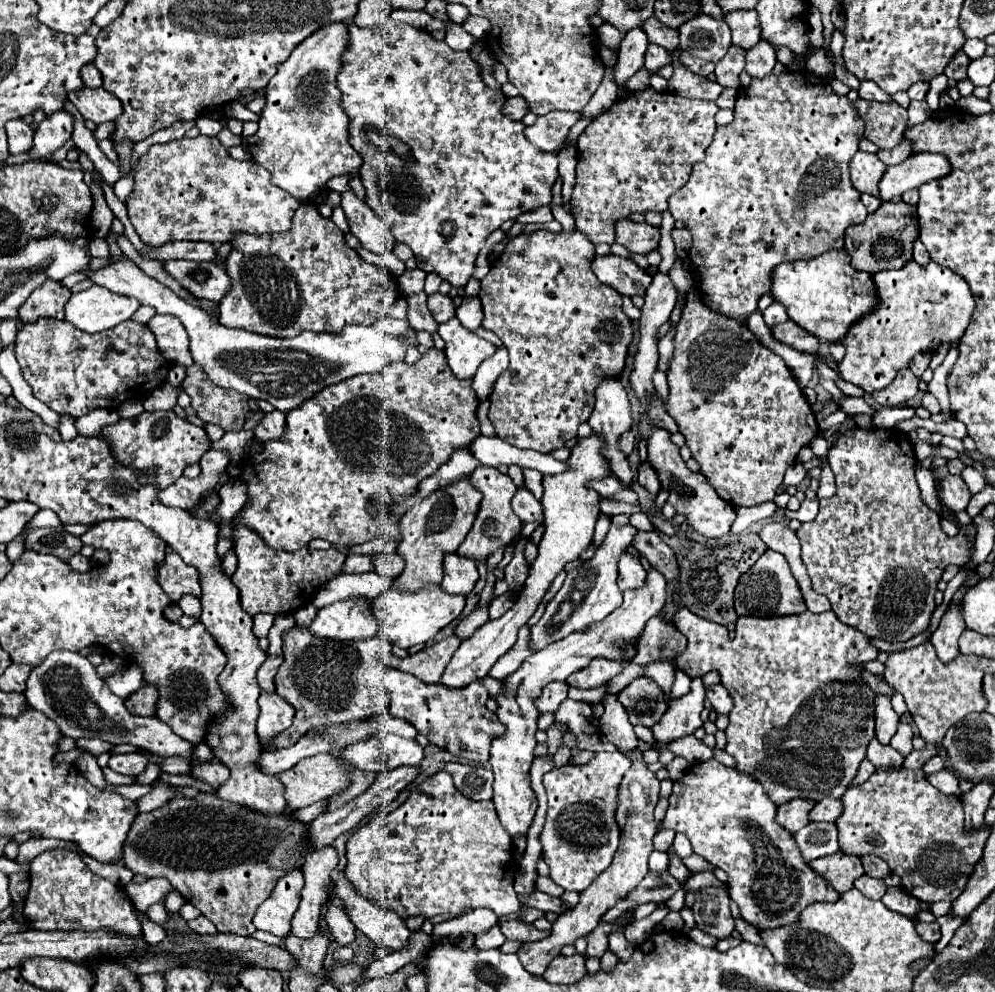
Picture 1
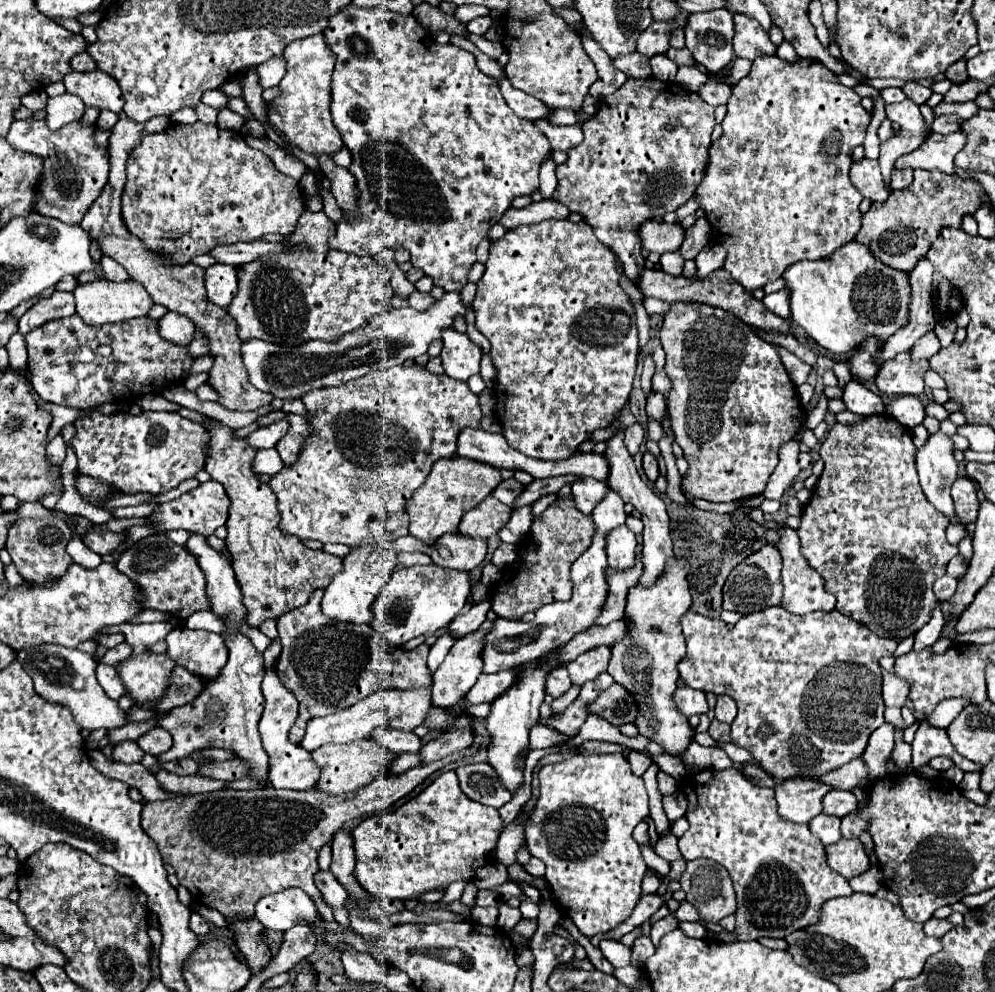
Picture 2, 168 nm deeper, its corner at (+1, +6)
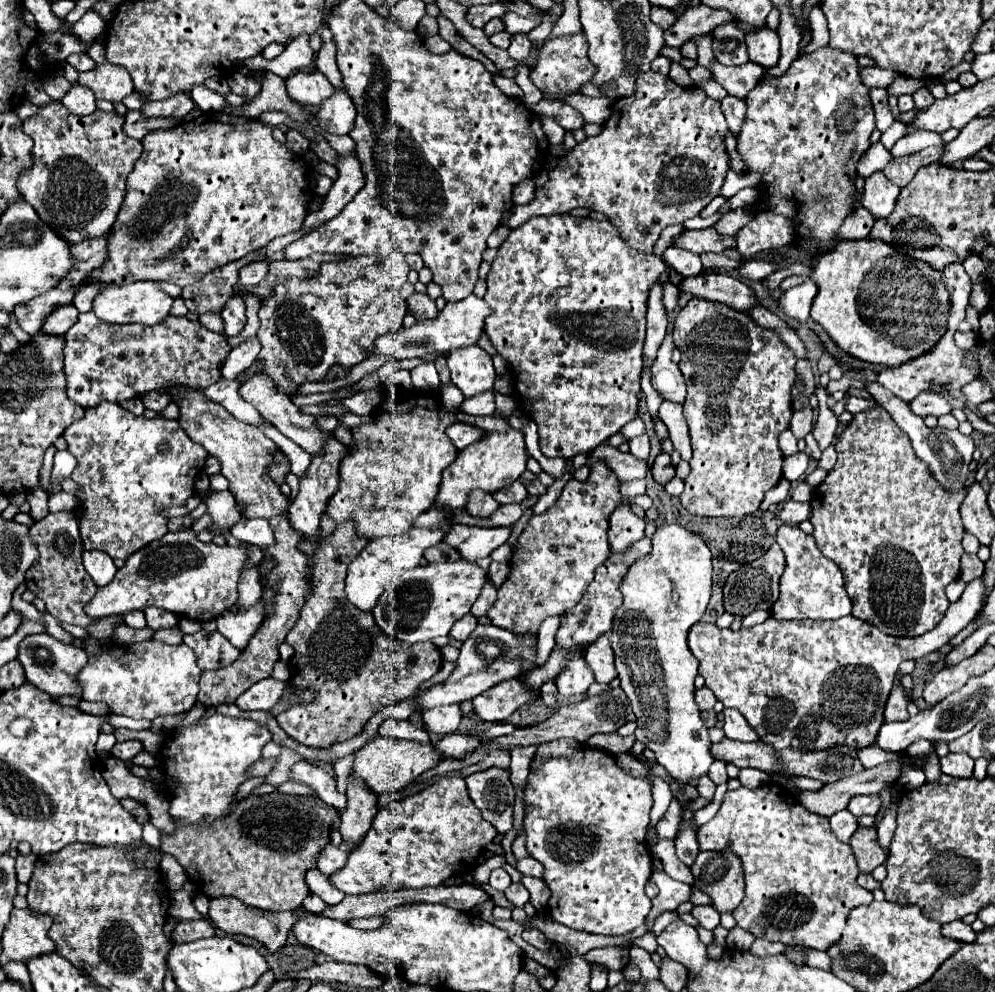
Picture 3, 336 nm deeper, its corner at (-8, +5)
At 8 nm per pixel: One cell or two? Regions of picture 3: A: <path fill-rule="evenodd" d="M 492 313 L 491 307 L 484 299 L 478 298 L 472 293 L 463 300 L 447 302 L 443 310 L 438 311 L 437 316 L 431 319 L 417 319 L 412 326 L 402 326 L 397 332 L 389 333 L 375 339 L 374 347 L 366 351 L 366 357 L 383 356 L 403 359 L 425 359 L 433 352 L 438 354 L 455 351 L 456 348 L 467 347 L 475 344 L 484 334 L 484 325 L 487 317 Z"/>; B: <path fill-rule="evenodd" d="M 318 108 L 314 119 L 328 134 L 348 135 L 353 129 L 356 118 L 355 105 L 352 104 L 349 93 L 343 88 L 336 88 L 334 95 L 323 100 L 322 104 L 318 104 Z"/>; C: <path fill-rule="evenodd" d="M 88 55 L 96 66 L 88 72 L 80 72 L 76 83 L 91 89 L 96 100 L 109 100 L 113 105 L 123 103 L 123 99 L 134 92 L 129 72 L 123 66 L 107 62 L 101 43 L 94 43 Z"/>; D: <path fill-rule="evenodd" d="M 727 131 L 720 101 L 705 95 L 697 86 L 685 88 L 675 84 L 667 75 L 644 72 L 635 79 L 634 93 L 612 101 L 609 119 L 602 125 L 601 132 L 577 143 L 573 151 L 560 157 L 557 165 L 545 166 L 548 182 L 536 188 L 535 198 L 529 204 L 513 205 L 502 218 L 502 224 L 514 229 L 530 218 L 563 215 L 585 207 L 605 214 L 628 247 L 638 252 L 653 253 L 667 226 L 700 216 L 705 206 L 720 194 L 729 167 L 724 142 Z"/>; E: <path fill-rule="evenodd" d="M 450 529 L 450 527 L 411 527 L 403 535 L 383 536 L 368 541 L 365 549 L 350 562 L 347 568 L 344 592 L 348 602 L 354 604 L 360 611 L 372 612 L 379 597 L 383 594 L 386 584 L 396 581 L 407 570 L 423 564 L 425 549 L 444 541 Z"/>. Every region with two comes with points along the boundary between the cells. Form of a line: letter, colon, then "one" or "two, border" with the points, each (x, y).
A: one
B: one
C: one
D: one
E: one

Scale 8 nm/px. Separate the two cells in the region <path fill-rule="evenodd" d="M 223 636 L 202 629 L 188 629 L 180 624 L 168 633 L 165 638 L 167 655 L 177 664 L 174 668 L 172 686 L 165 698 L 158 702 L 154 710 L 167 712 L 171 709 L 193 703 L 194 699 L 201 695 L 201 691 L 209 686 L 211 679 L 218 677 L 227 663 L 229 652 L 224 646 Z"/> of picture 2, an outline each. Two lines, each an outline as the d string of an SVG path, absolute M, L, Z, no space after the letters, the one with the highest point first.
M180 624L165 638L167 655L177 666L211 680L220 675L229 657L223 638L208 630L188 629Z
M177 666L173 671L172 686L165 698L158 702L154 710L167 712L171 709L193 703L201 695L201 691L209 686L210 680L203 676L194 675L182 666Z

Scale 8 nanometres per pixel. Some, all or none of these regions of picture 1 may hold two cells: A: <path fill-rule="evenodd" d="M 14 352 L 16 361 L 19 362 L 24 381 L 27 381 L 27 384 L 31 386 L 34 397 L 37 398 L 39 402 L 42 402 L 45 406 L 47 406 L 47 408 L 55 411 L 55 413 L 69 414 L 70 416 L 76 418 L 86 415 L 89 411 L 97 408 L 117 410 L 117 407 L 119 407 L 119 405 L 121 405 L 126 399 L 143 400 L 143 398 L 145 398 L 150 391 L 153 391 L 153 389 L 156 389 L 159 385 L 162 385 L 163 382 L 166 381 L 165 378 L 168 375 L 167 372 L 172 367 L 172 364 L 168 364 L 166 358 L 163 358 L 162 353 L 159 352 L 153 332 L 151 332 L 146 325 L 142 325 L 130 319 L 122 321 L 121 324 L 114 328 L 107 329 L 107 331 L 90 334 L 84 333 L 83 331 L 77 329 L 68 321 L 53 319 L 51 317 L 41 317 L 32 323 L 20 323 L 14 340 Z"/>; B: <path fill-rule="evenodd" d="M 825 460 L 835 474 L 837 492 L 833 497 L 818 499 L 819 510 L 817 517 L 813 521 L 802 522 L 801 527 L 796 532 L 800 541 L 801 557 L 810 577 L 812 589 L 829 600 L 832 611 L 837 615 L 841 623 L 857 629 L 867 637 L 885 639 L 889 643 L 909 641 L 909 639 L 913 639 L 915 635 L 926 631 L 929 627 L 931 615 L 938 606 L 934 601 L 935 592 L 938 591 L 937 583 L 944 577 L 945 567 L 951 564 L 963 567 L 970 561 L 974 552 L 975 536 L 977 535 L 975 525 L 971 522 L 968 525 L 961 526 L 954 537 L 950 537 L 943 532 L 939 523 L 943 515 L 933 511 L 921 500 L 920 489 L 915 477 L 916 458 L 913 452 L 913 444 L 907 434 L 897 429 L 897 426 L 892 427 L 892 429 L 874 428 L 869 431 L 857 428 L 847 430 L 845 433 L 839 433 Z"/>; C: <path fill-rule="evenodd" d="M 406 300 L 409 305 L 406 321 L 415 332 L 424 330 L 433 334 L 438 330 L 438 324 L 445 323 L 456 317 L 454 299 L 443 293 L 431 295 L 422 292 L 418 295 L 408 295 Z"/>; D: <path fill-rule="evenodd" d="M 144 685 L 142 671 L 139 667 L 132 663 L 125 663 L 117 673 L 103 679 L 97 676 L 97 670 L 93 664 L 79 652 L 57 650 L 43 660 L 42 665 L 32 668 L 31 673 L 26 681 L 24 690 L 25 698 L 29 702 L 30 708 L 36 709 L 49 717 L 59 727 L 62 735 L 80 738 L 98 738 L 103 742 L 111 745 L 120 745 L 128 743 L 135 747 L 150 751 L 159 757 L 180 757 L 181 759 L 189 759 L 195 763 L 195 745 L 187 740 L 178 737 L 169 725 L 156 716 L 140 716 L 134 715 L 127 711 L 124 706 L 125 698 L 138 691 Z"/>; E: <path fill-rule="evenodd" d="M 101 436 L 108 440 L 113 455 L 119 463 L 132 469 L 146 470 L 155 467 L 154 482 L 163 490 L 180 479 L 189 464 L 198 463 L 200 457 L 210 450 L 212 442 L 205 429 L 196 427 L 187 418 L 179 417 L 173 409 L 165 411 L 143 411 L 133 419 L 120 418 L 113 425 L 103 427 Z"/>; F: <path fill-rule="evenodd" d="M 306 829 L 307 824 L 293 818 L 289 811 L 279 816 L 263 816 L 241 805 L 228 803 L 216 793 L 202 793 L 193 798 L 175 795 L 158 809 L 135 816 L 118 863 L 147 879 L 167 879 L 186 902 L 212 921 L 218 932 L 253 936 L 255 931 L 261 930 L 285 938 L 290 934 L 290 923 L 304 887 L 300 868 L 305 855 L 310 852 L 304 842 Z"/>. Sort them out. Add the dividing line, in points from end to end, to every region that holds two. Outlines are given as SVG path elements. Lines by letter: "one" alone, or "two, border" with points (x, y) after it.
A: one
B: one
C: two, border (428, 296), (426, 305), (437, 324)
D: two, border (104, 680), (105, 686), (123, 700)
E: one
F: two, border (299, 869), (296, 867), (288, 870), (256, 909), (252, 916), (252, 924), (258, 929)

